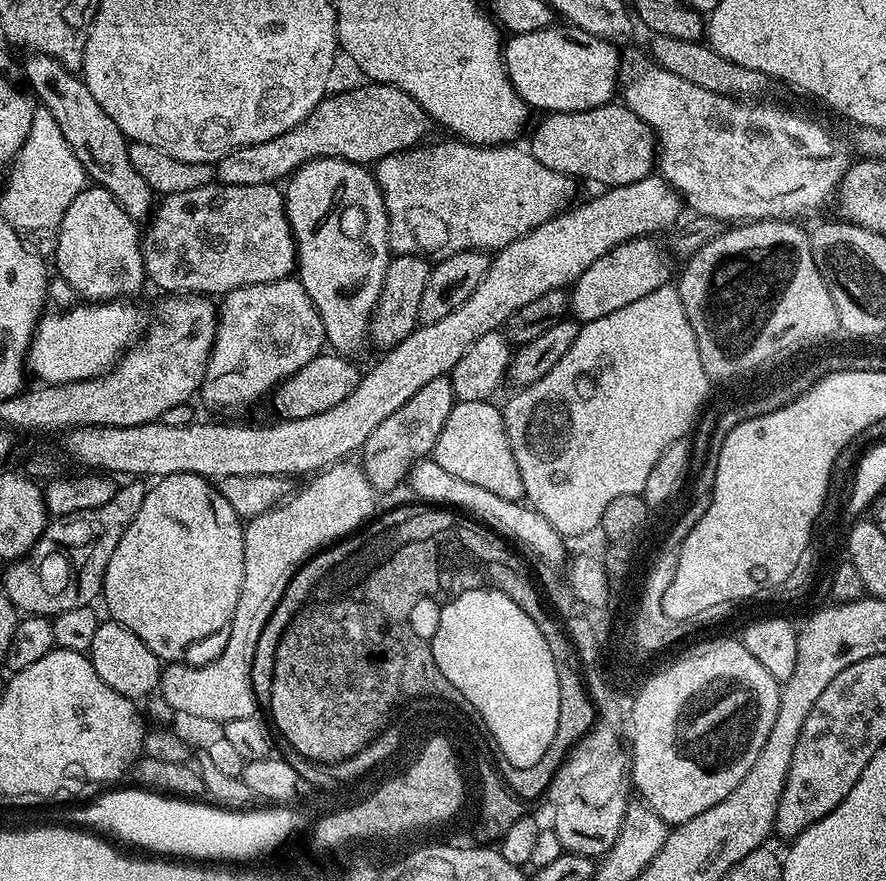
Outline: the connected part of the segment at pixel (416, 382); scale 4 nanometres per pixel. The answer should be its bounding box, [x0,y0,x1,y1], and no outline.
[71,174,682,481]

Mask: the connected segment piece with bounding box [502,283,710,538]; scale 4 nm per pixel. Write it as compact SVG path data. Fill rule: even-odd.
M666 283L612 314L581 323L574 346L566 350L554 370L529 388L512 394L516 396L510 397L508 405L502 408L527 503L565 538L595 533L606 506L614 498L622 498L622 494L641 495L662 450L693 431L705 407L708 387L710 381L682 306L679 287Z

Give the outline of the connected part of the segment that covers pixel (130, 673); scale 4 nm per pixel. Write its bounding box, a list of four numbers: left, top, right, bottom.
[86,618,160,701]

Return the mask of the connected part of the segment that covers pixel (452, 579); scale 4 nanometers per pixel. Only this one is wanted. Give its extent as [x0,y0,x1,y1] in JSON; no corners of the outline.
[250,504,552,784]

